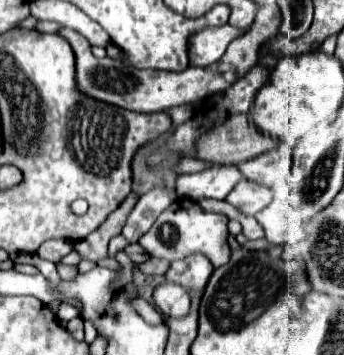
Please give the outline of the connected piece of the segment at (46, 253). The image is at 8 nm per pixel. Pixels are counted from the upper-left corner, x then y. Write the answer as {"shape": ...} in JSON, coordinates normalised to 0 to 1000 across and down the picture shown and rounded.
{"shape":[[[151,673],[151,679],[134,679],[134,685],[110,701],[110,718],[116,718],[122,730],[140,730],[140,735],[169,741],[169,735],[174,735],[186,718],[198,718],[209,701],[215,701],[215,685],[209,685],[209,679]]]}

